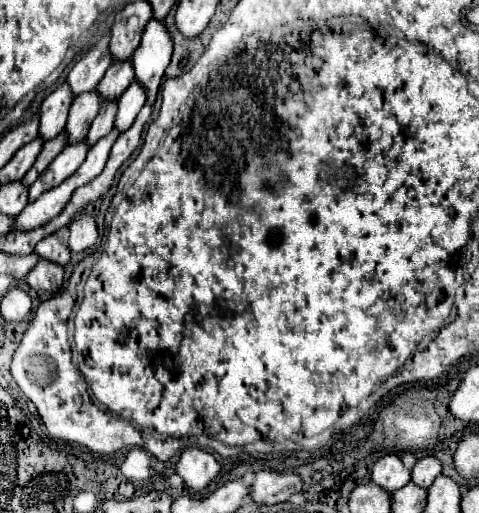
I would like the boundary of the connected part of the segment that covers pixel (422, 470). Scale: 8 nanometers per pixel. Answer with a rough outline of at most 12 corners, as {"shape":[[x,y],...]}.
{"shape":[[424,456],[412,468],[412,482],[430,488],[442,472],[440,460]]}

